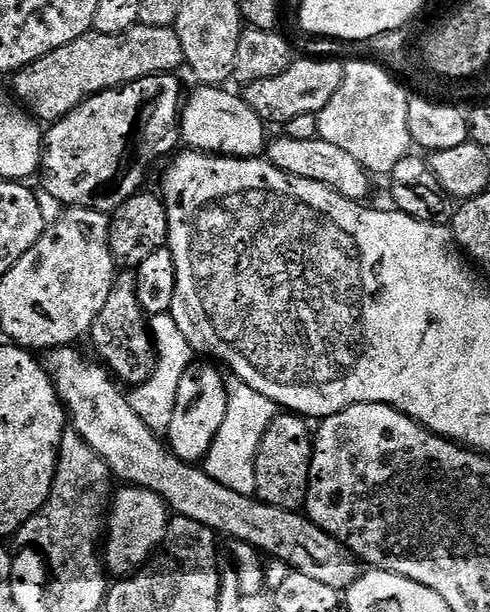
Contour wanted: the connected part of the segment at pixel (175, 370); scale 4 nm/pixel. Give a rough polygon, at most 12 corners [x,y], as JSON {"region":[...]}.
{"region":[[171,314],[152,317],[157,365],[128,393],[152,432],[168,433],[193,347]]}

